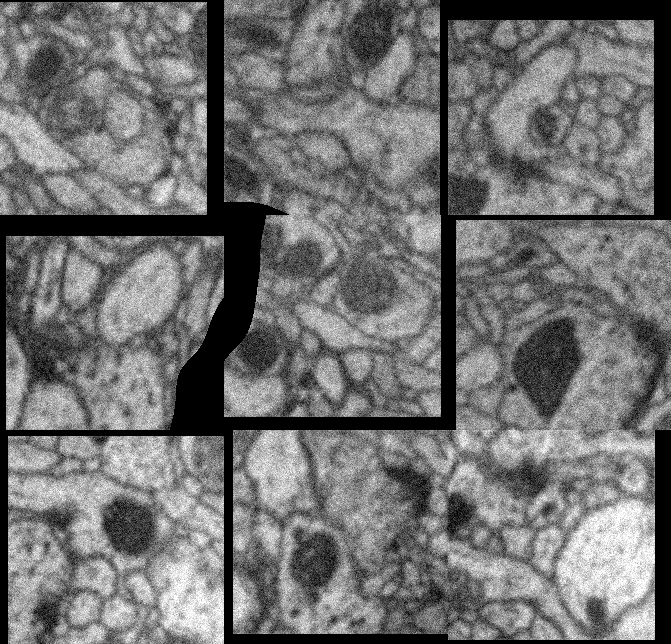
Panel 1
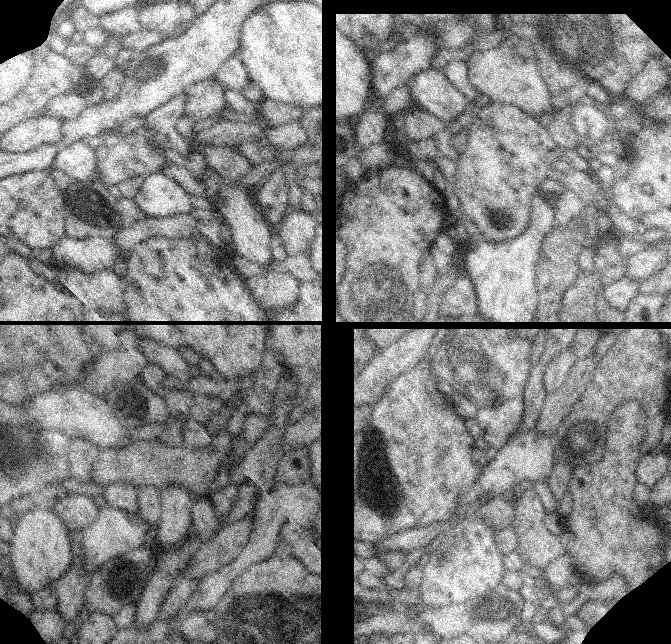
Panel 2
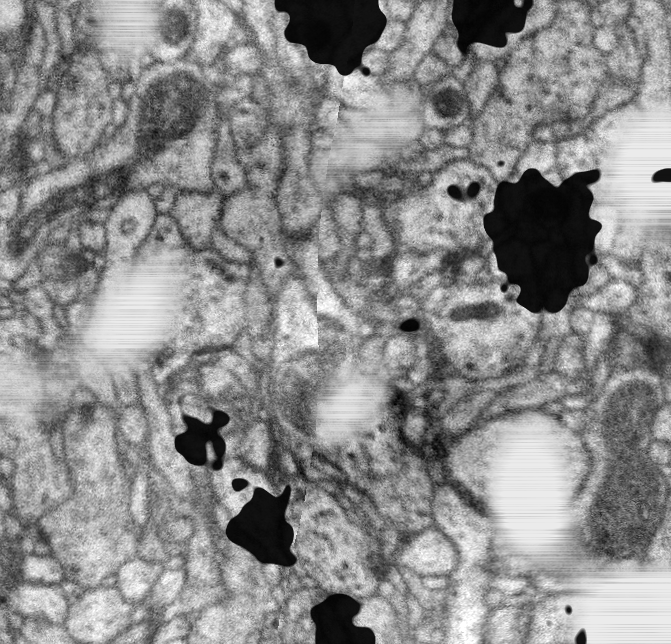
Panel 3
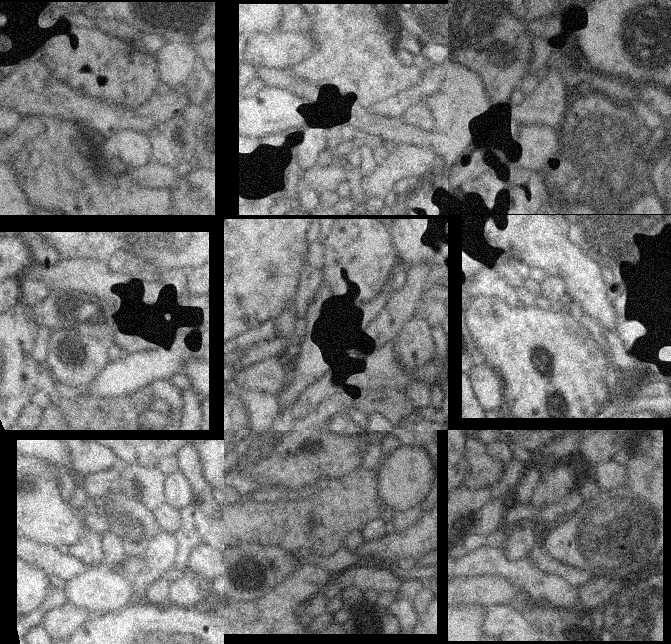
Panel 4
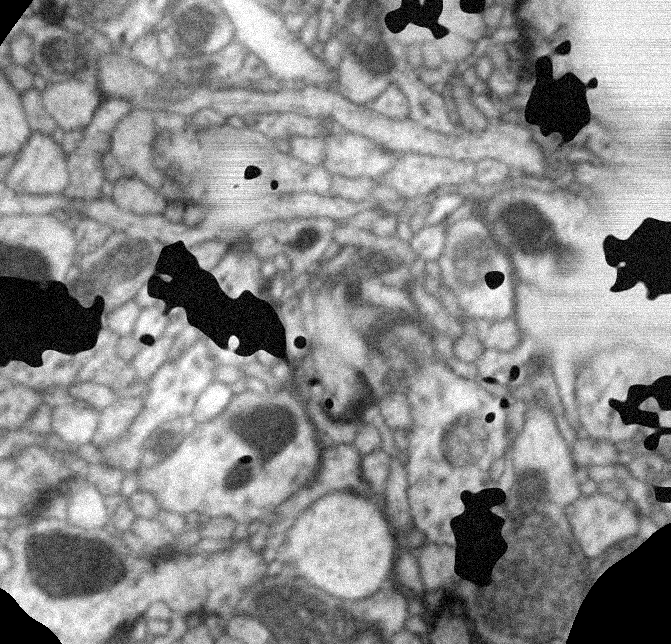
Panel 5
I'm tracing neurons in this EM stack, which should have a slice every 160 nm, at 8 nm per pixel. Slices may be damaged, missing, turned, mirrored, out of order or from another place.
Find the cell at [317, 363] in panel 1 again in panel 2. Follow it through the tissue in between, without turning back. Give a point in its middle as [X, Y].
[176, 520]

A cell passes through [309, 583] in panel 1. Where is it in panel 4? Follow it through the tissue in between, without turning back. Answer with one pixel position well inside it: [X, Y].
[359, 252]

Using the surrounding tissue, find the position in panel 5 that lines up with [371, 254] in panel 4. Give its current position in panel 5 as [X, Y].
[542, 491]

